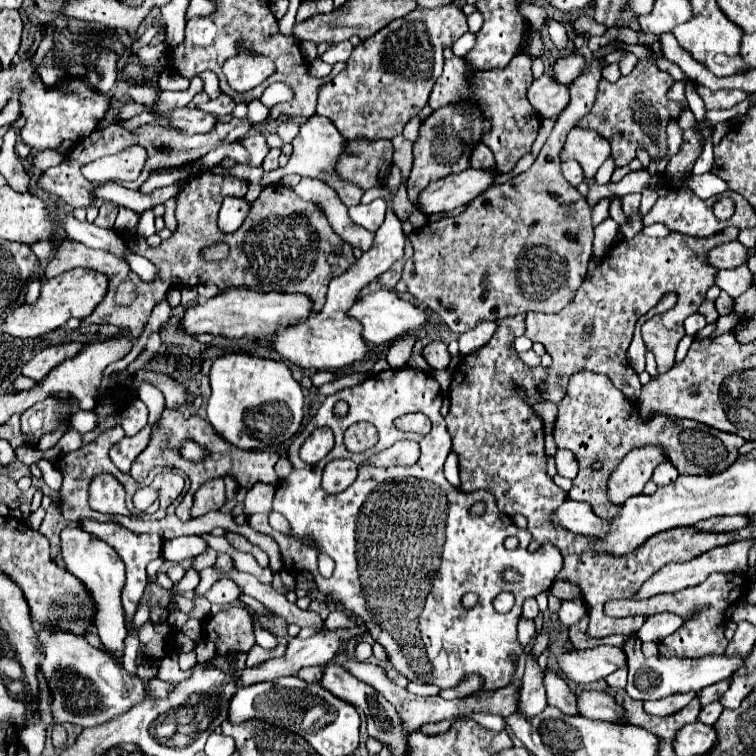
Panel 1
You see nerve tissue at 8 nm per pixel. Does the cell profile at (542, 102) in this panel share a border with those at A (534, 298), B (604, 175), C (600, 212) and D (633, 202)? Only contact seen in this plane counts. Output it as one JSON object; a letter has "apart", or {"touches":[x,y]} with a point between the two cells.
{"A":{"touches":[568,102]},"B":"apart","C":"apart","D":"apart"}

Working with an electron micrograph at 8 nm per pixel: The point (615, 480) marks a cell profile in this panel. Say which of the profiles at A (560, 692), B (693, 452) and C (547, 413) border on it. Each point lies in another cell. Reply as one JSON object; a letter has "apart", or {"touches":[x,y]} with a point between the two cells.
{"A":"apart","B":{"touches":[623,458]},"C":"apart"}

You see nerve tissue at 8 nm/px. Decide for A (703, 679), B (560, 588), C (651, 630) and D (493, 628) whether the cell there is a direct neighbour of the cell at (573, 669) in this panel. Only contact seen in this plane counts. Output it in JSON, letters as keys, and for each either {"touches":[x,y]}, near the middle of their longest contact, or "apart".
{"A":{"touches":[625,656]},"B":"apart","C":"apart","D":"apart"}

